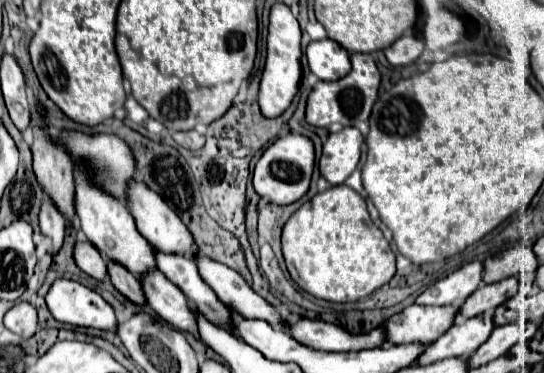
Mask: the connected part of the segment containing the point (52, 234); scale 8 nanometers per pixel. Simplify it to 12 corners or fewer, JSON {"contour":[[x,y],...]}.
{"contour":[[51,200],[41,206],[41,234],[51,256],[63,246],[67,222]]}

